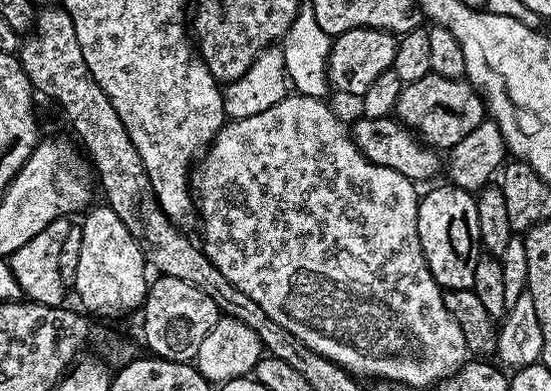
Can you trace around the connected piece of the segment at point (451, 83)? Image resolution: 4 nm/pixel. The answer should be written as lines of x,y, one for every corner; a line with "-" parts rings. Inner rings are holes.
430,73
422,76
422,80
405,82
394,114
409,130
415,130
433,150
447,152
472,129
478,128
478,124
486,121
486,103
472,83
464,78
447,78

